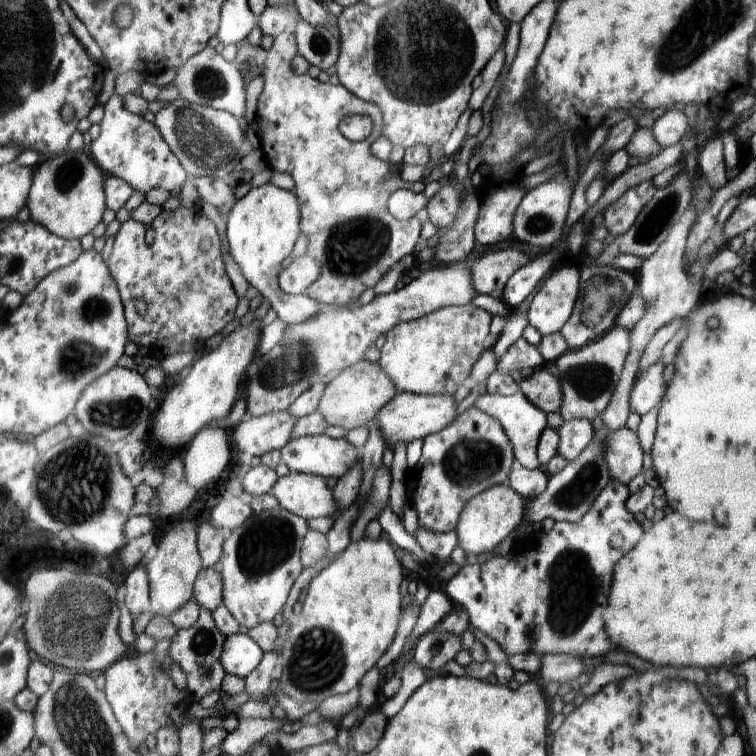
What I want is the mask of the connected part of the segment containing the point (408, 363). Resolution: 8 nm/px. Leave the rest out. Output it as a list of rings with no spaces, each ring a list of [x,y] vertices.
[[[469,303],[438,310],[416,321],[399,323],[385,336],[377,364],[391,376],[399,392],[454,395],[474,366],[474,362],[462,362],[462,348],[468,360],[478,360],[484,350],[490,320],[490,312]]]

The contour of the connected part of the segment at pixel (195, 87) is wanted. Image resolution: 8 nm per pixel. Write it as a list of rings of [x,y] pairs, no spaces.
[[[210,46],[184,62],[184,65],[178,66],[176,78],[171,84],[176,86],[181,98],[192,105],[212,106],[215,110],[226,110],[236,118],[243,118],[246,112],[246,92],[244,92],[244,80],[240,70],[230,62],[226,62]]]

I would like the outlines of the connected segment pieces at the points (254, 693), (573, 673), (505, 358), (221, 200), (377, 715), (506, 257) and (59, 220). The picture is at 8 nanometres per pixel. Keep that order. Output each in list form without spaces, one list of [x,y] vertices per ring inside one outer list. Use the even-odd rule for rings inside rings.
[[[276,651],[263,654],[260,664],[256,666],[253,672],[244,678],[246,683],[246,692],[250,700],[258,700],[264,702],[265,694],[269,690],[275,673],[281,662],[281,656]]]
[[[561,653],[544,654],[541,656],[540,674],[549,682],[564,683],[574,682],[583,673],[583,662],[580,658]]]
[[[523,337],[513,343],[508,351],[497,362],[497,372],[512,374],[521,370],[536,370],[543,368],[543,356],[539,348],[531,346]]]
[[[194,177],[193,181],[201,202],[217,207],[220,214],[226,218],[236,200],[233,198],[232,188],[227,186],[222,179]]]
[[[368,712],[351,733],[352,750],[358,755],[366,754],[378,746],[387,726],[385,715],[380,712]]]
[[[511,247],[484,253],[470,269],[477,294],[504,301],[504,280],[510,280],[528,262],[530,260],[525,252]]]
[[[71,149],[50,156],[34,167],[34,180],[28,197],[30,220],[46,227],[63,239],[80,239],[92,232],[106,210],[104,204],[105,180],[98,166],[84,154]]]

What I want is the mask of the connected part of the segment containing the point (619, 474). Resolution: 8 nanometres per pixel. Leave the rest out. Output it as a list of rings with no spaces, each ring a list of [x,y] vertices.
[[[627,427],[614,430],[606,440],[606,464],[610,477],[628,485],[642,472],[643,446],[638,442],[637,432]]]

